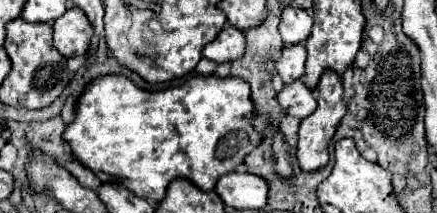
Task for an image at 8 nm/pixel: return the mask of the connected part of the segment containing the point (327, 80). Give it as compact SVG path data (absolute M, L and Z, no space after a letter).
M325 72L317 84L317 110L307 116L305 120L301 120L301 126L299 126L299 144L297 144L297 160L299 160L299 166L301 170L317 170L321 166L327 164L329 160L329 154L327 154L327 146L329 146L329 140L333 138L335 134L335 128L337 124L341 122L341 118L345 116L347 112L347 104L343 102L343 84L341 84L341 76L337 72Z

